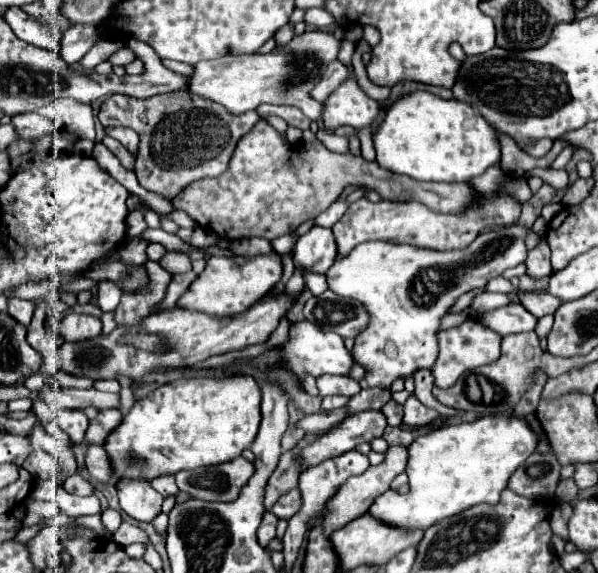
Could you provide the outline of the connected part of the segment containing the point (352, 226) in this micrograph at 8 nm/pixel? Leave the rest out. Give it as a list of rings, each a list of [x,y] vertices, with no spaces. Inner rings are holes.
[[[502,195],[502,199],[490,199],[490,203],[486,203],[486,199],[480,199],[478,205],[474,205],[470,211],[466,211],[460,217],[434,213],[422,203],[412,203],[412,201],[410,203],[392,203],[392,201],[370,203],[366,197],[362,197],[348,207],[342,219],[332,227],[332,233],[338,247],[338,257],[348,255],[356,245],[364,241],[406,243],[406,245],[434,249],[434,251],[452,251],[452,249],[468,247],[484,227],[508,225],[518,221],[518,217],[520,217],[520,205],[514,203],[514,199],[506,199],[506,195]]]

